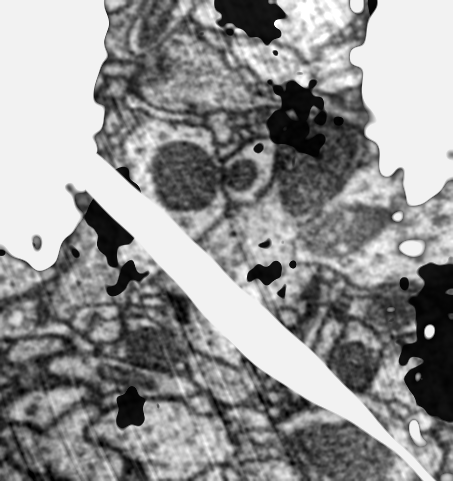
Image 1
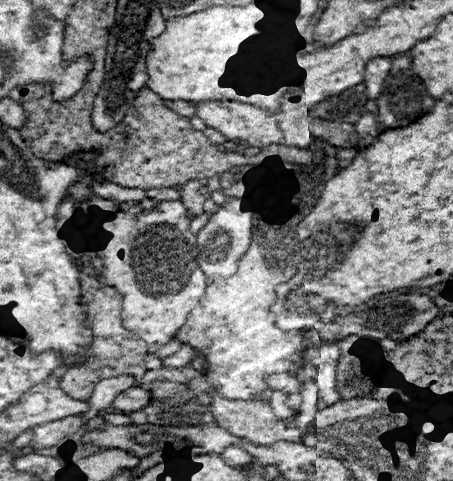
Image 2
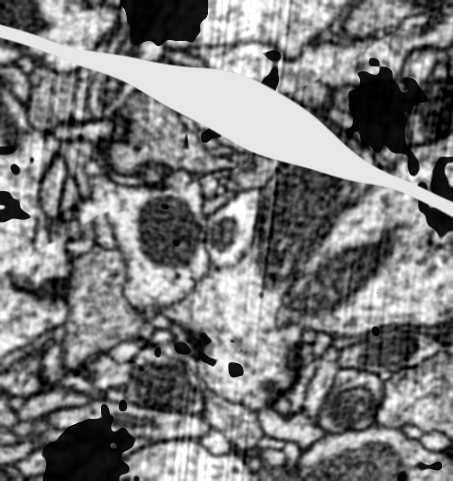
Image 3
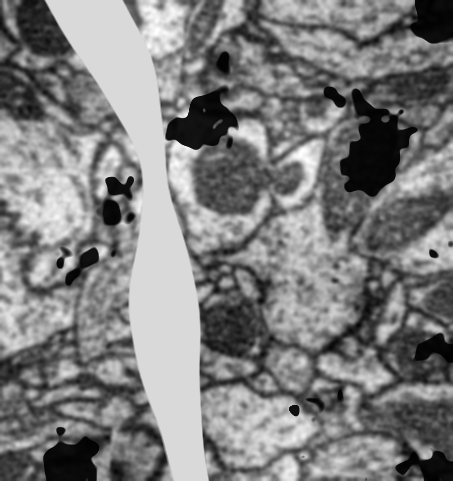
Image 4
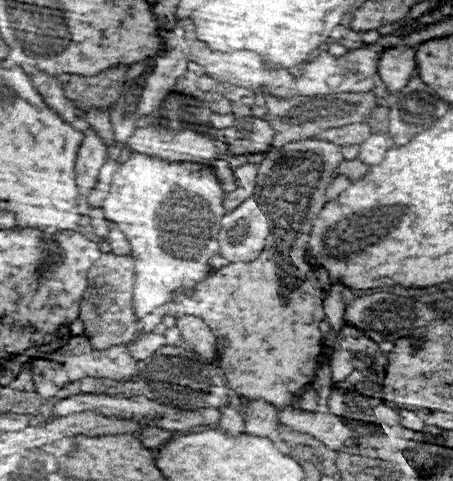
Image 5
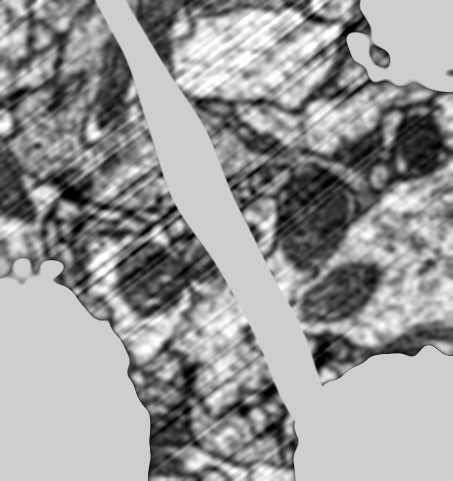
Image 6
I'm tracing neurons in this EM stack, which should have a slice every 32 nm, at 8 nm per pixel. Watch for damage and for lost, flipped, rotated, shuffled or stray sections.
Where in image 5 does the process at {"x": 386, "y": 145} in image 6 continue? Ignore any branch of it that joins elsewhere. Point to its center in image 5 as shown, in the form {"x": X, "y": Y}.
{"x": 397, "y": 67}

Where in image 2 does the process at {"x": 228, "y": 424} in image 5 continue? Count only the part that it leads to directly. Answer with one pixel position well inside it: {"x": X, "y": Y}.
{"x": 235, "y": 457}

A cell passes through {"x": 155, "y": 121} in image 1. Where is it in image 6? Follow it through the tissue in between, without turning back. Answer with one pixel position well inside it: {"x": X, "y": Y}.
{"x": 141, "y": 277}

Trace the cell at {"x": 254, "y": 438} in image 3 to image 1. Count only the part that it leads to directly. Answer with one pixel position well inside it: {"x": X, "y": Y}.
{"x": 221, "y": 381}

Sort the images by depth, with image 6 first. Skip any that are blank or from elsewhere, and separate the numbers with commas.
6, 2, 1, 3, 4, 5

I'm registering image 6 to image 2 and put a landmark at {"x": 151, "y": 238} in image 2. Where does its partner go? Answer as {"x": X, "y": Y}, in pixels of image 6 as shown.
{"x": 138, "y": 254}

